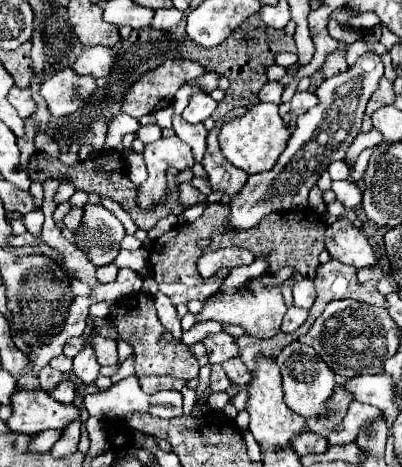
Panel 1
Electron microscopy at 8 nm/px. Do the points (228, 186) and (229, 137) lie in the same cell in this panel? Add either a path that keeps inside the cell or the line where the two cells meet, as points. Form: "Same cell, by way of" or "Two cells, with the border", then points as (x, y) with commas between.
Two cells, with the border (220, 124), (221, 130), (218, 142), (222, 154), (236, 168), (241, 168), (249, 175)

